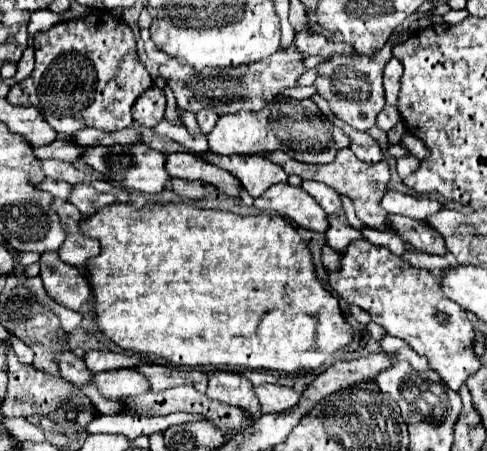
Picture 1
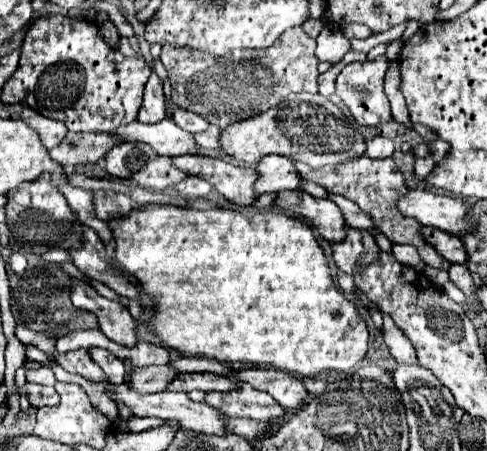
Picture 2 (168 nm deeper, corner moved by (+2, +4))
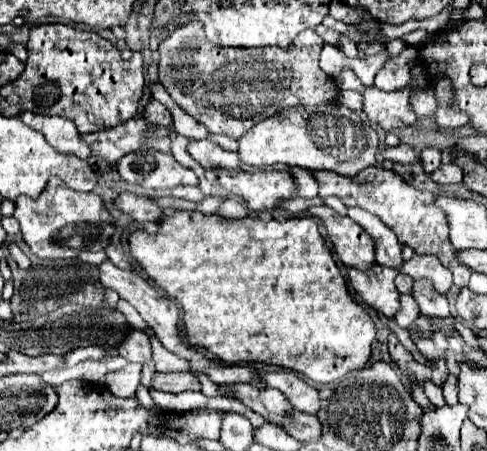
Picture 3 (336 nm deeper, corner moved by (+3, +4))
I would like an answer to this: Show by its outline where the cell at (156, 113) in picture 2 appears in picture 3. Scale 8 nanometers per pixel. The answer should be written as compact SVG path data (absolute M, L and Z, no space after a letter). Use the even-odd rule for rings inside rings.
M151 102L145 112L143 112L143 118L151 124L159 124L159 126L171 126L173 124L173 118L171 118L171 112L161 104L161 102Z

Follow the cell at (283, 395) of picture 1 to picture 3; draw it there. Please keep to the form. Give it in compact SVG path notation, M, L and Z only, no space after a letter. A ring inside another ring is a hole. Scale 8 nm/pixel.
M287 370L267 372L265 378L271 388L277 388L287 396L287 400L293 404L295 410L305 414L319 412L319 406L321 406L319 392L311 384L307 384L303 376L299 376L297 372L287 372Z

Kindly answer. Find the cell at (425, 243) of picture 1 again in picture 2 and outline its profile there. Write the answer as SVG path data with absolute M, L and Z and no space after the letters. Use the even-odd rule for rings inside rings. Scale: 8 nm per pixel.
M426 226L426 232L422 230L424 238L428 244L432 244L440 256L444 256L448 262L466 262L466 252L464 252L464 244L458 236L450 234L450 232L444 232L444 230L438 230L438 228L430 228Z

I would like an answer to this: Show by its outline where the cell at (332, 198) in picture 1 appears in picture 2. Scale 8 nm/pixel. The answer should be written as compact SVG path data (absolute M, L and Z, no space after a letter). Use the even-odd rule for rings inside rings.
M330 194L328 198L344 212L344 218L346 218L346 222L348 222L350 226L354 226L354 228L364 228L364 230L372 230L372 228L374 228L372 220L370 220L352 200L346 200L344 196L338 196L338 194Z

